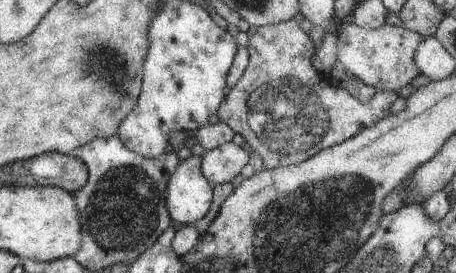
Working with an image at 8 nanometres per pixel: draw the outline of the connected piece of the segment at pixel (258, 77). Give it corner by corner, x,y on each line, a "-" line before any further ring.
293,18
285,22
271,23
270,25
260,27
249,26
246,31
246,37
246,49
248,52
246,67
241,73
239,80
231,87
231,90
227,91
227,96
222,100
219,108
216,110
216,115
219,123
229,126
234,134
240,134
244,138
244,141
247,142
252,150
262,158
262,165
265,169
276,169
277,167
299,164
301,161
305,161
306,158
317,154
320,150
346,141
349,137
353,137
354,134
357,134
361,129
370,127
377,121
381,121
383,117
386,117
390,113
389,107
391,103
397,98
395,91
375,90
367,102
360,103
346,90
327,84
327,82
323,80
324,76
321,76
321,73
315,72
315,70
311,68
311,56
313,56
313,52
315,52
315,50
313,50
313,44
311,44
309,36
299,28
299,24
297,24

